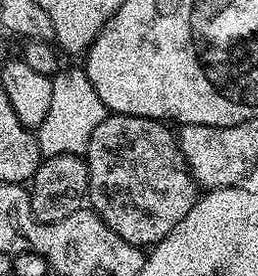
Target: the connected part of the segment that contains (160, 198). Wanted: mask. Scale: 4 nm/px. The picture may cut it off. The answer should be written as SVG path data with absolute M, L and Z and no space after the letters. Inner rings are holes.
M111 113L104 116L103 122L93 131L87 144L85 154L87 170L89 171L89 198L90 208L95 214L125 239L125 243L133 243L140 247L156 245L189 211L197 200L197 182L187 168L187 160L179 146L176 130L170 124L154 121L148 117Z

